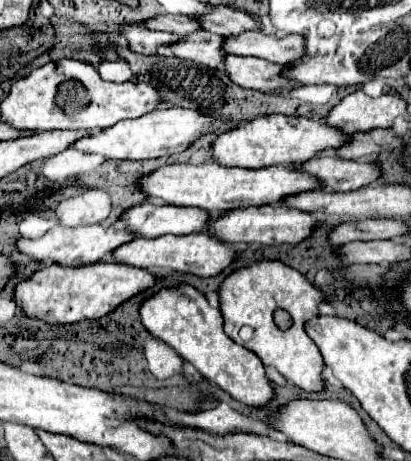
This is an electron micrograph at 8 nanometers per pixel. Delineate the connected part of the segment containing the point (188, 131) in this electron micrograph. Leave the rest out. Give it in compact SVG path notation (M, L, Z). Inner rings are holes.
M161 107L153 113L143 115L141 119L125 119L109 129L93 133L91 137L79 139L73 149L85 153L99 153L107 159L157 159L163 155L173 155L189 149L201 135L211 131L211 123L219 121L217 117L203 115L195 109L181 107Z

